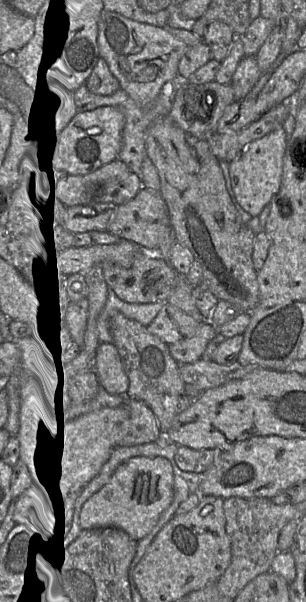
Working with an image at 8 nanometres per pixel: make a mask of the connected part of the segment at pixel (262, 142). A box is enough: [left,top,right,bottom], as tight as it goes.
[229,126,287,217]

